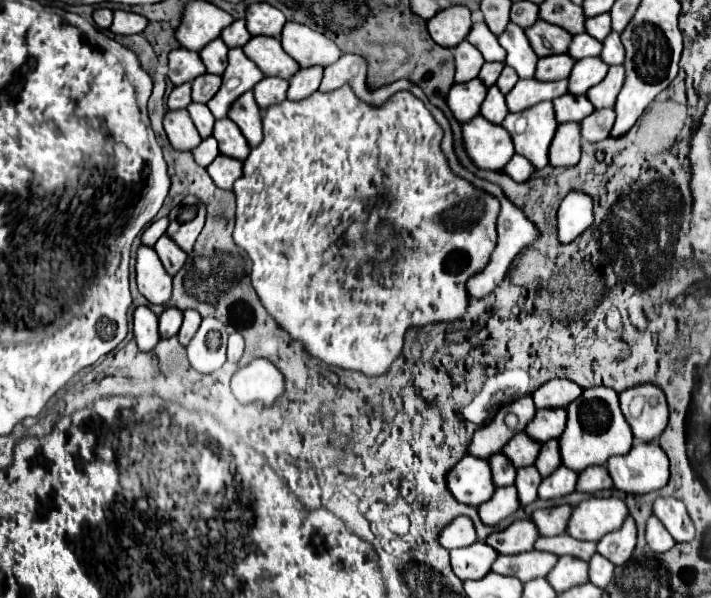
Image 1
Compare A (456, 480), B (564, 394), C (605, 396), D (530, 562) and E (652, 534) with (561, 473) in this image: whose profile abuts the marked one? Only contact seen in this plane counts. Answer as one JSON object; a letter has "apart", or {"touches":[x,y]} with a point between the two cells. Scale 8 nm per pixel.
{"A":"apart","B":"apart","C":{"touches":[569,468]},"D":"apart","E":"apart"}

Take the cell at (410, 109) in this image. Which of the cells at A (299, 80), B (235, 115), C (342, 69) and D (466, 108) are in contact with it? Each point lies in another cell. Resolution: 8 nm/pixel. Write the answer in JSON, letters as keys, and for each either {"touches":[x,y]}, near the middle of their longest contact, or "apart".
{"A":{"touches":[304,97]},"B":{"touches":[262,131]},"C":{"touches":[388,99]},"D":"apart"}

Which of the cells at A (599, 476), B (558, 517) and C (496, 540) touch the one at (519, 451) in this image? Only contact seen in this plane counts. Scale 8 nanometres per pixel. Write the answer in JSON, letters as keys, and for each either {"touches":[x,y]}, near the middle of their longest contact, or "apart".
{"A":"apart","B":"apart","C":"apart"}

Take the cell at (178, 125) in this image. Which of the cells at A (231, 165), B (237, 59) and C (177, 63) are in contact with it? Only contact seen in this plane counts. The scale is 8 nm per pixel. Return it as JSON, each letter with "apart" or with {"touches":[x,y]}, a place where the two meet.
{"A":"apart","B":"apart","C":"apart"}

